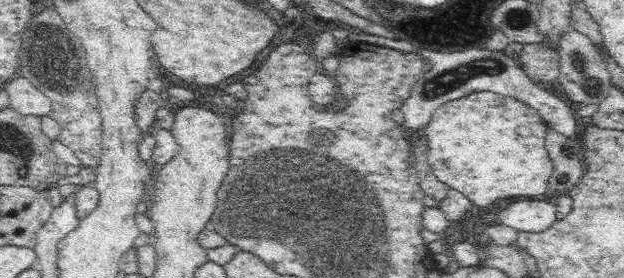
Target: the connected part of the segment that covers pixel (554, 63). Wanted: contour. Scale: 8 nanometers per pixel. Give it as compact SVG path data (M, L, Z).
M542 43L525 44L515 59L527 75L536 83L560 88L559 57L551 47Z

